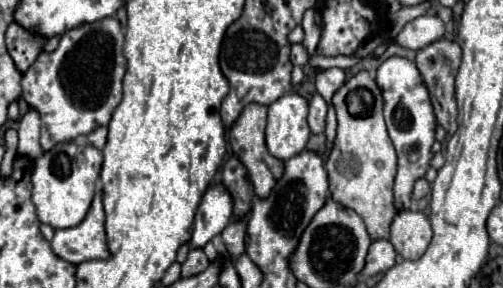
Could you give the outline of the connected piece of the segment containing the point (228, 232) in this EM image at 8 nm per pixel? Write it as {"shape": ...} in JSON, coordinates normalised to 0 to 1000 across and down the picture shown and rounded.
{"shape":[[[463,764],[443,799],[443,840],[463,896],[479,889],[487,875],[487,764]]]}

